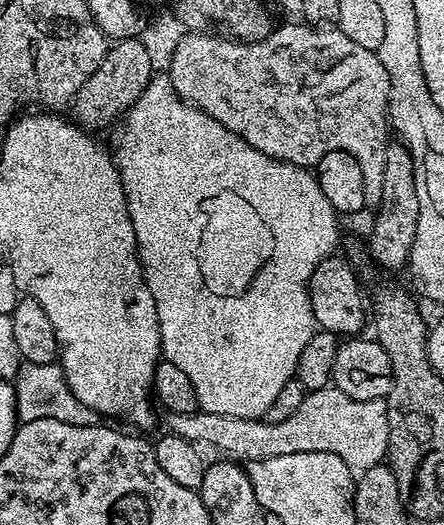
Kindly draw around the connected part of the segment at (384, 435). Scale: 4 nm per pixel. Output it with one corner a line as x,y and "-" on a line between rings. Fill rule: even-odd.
333,385
309,392
302,398
300,405
296,405
292,417
284,417
284,421
275,423
267,423
262,419
228,417
224,413
208,413
201,409
194,415
170,415
168,421
170,421
169,430
175,435
184,437
190,443
201,445
203,448
215,447
216,450
223,451
226,454
223,456
231,460
249,463
268,457
284,457
284,453
323,451
336,453
336,457
340,457
340,461
344,461
344,465
348,465
351,472
361,473
383,462
388,449
388,413
385,399
356,401
348,397
348,393
340,393
340,389

